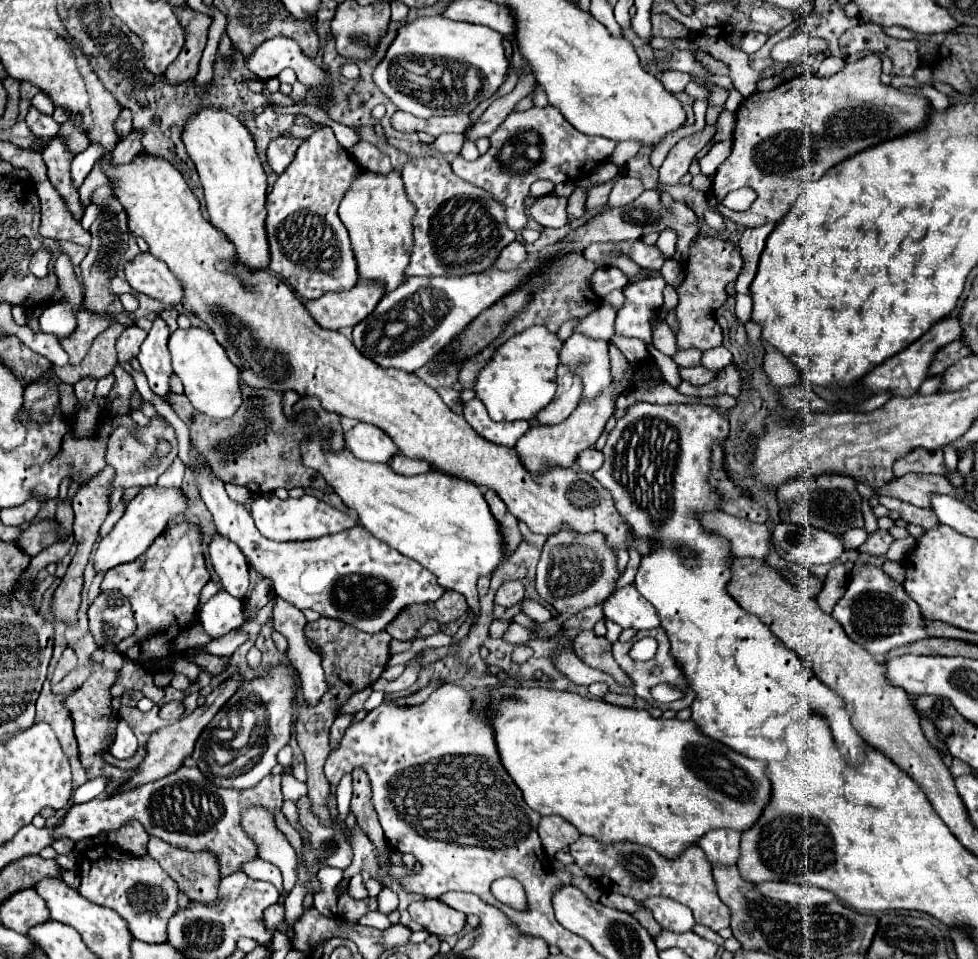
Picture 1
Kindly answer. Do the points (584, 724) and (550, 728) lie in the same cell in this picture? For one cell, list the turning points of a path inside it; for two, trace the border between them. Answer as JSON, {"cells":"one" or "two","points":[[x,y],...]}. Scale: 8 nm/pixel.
{"cells":"one","points":[[583,725]]}

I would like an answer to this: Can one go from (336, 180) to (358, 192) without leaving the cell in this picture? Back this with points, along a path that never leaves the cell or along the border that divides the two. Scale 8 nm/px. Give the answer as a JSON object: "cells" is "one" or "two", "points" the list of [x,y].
{"cells":"two","points":[[352,247],[347,227],[339,218],[338,209],[345,192],[349,190],[349,186],[351,186],[353,180],[355,180],[357,174],[362,169]]}

